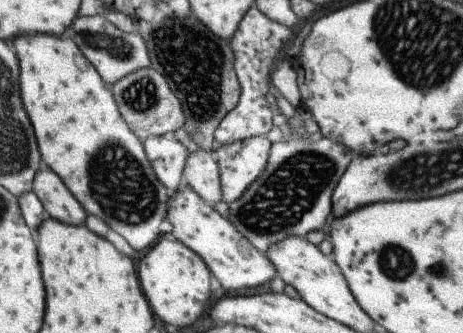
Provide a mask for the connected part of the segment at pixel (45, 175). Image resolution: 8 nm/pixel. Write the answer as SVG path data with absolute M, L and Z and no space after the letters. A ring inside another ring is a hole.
M42 165L41 169L36 170L32 178L32 191L46 216L60 223L84 224L87 212L51 169Z

